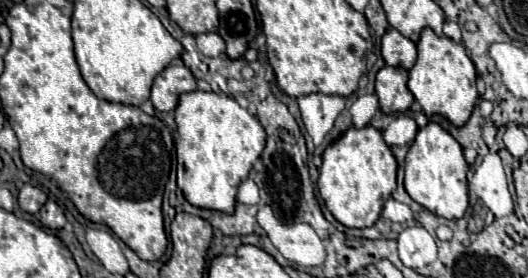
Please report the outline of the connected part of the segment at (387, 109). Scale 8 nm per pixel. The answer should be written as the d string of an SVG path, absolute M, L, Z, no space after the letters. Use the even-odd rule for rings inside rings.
M383 66L375 78L375 94L385 114L405 112L413 102L413 94L407 88L407 70Z

